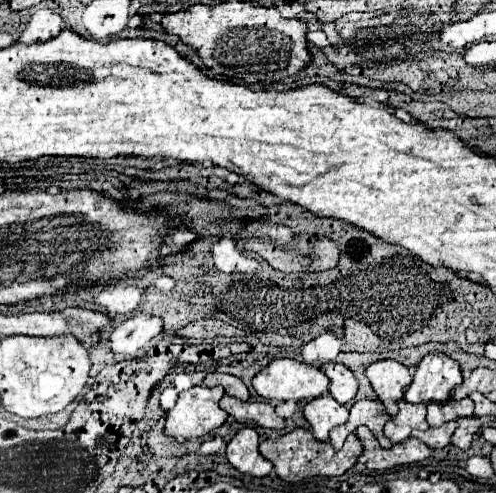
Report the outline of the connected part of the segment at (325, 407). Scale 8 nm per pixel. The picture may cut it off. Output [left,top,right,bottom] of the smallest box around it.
[304,395,348,441]

